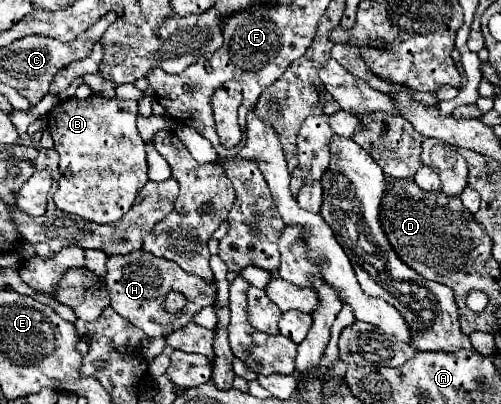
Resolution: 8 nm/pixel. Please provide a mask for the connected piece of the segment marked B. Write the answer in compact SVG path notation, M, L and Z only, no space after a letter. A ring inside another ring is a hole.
M92 95L88 99L64 99L52 107L48 113L48 131L54 139L54 149L60 153L60 183L54 193L54 203L66 213L74 213L82 219L96 223L118 221L134 203L138 191L148 181L148 165L144 141L136 129L138 103L122 99L104 99Z

